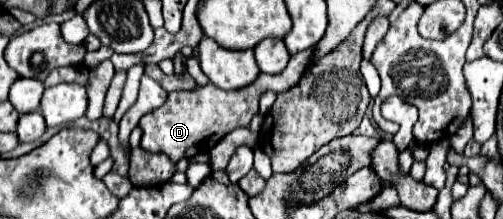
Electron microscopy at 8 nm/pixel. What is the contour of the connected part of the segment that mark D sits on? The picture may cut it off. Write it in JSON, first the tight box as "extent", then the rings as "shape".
{"extent":[140,48,314,162],"shape":[[[314,48],[306,50],[306,52],[298,52],[290,58],[288,66],[280,72],[280,74],[260,74],[254,84],[246,86],[246,88],[240,88],[240,90],[222,90],[222,88],[216,88],[214,84],[206,84],[202,88],[196,88],[192,92],[186,92],[186,90],[176,90],[176,92],[170,92],[168,98],[166,98],[166,104],[162,104],[160,108],[156,108],[154,112],[142,116],[140,120],[140,128],[144,130],[142,134],[142,142],[140,146],[148,152],[164,152],[172,162],[178,162],[180,158],[192,158],[192,156],[198,156],[198,154],[208,154],[214,144],[218,140],[222,140],[226,134],[230,134],[232,130],[236,128],[248,128],[248,124],[252,122],[252,118],[258,114],[258,100],[264,92],[272,90],[272,92],[284,92],[288,88],[292,88],[294,84],[298,84],[300,76],[302,76],[302,70],[306,66],[306,60],[310,58],[310,52]]]}

